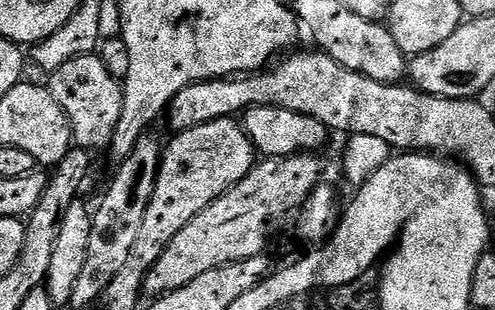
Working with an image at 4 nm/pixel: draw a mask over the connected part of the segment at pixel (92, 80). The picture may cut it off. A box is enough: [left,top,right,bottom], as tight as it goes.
[46,53,124,151]

